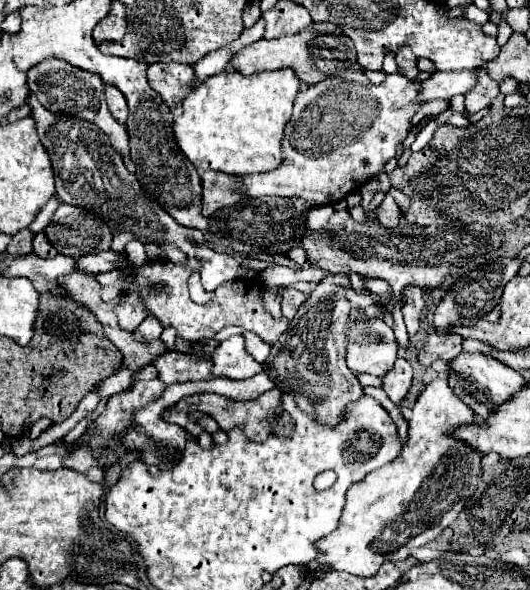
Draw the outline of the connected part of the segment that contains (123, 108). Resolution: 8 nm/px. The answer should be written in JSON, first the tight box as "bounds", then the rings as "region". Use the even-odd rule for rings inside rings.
{"bounds":[105,86,127,124],"region":[[[105,86],[105,96],[107,96],[109,112],[115,116],[115,120],[125,124],[125,120],[127,120],[127,102],[125,102],[125,96],[115,86]]]}

